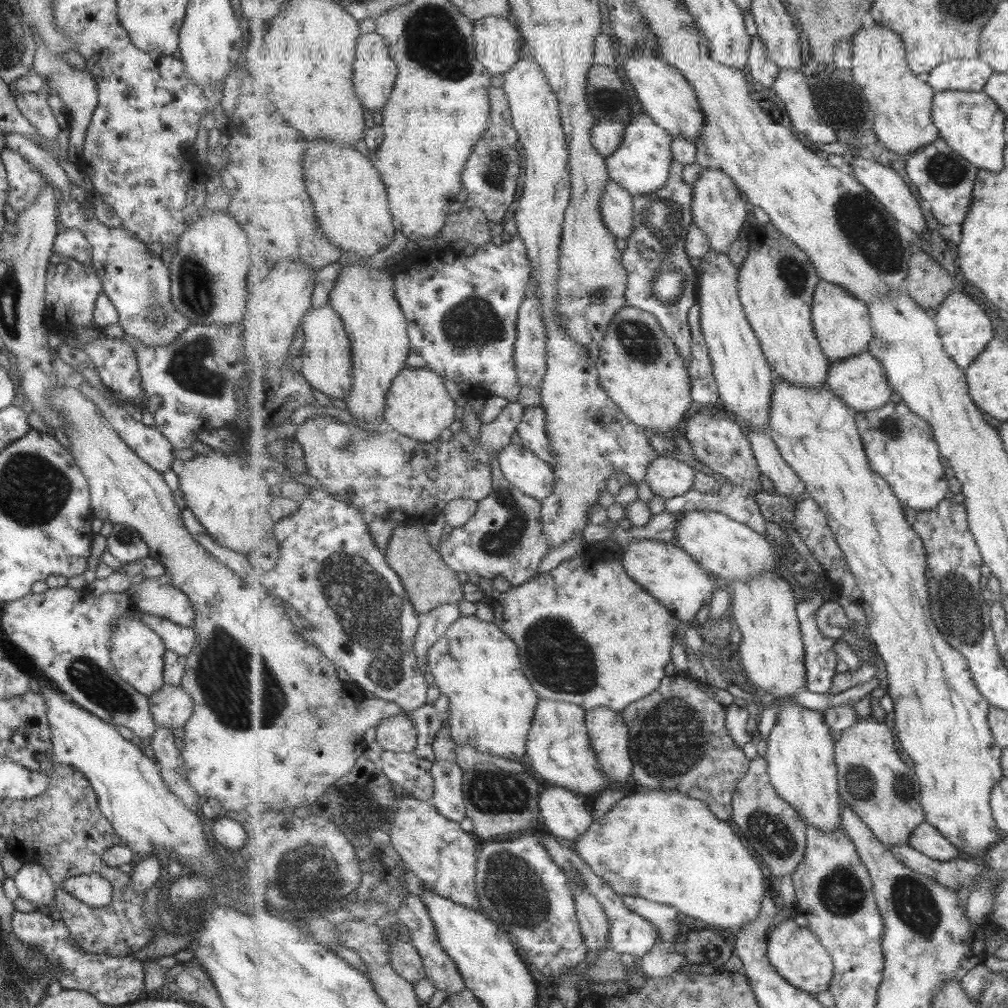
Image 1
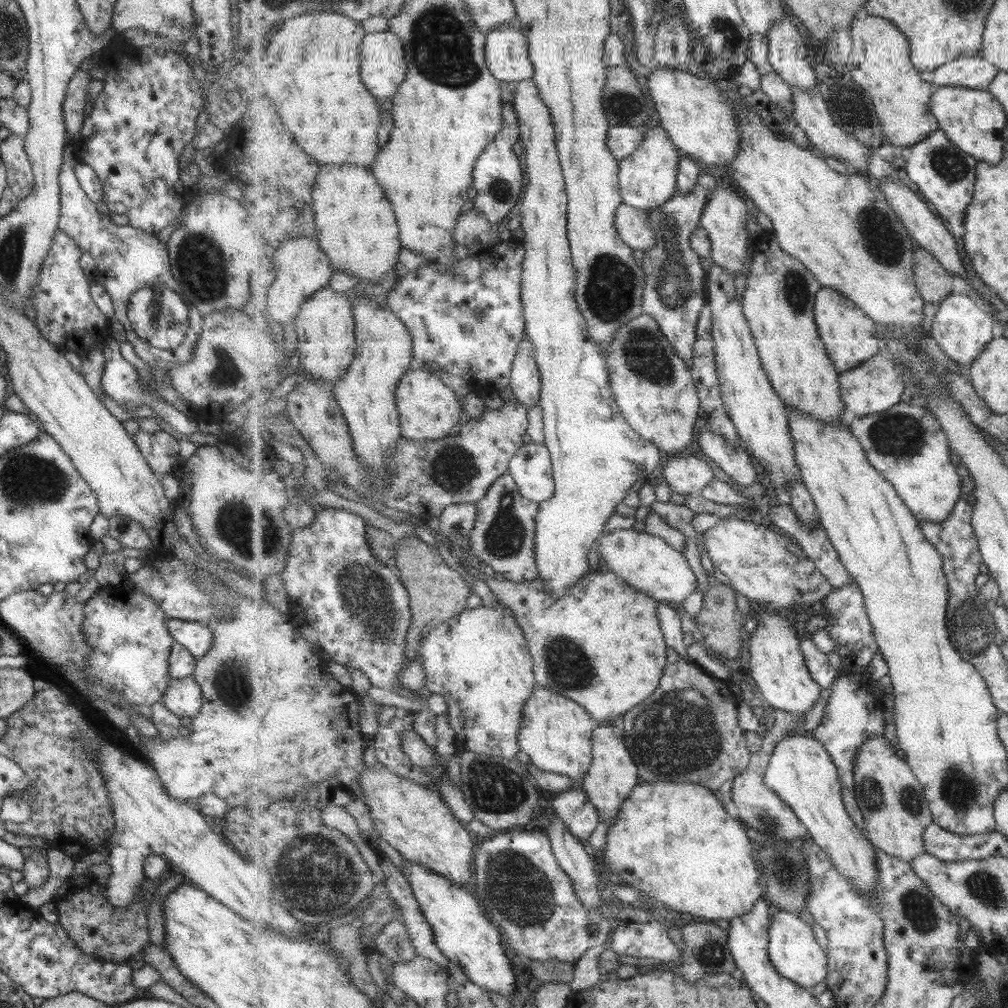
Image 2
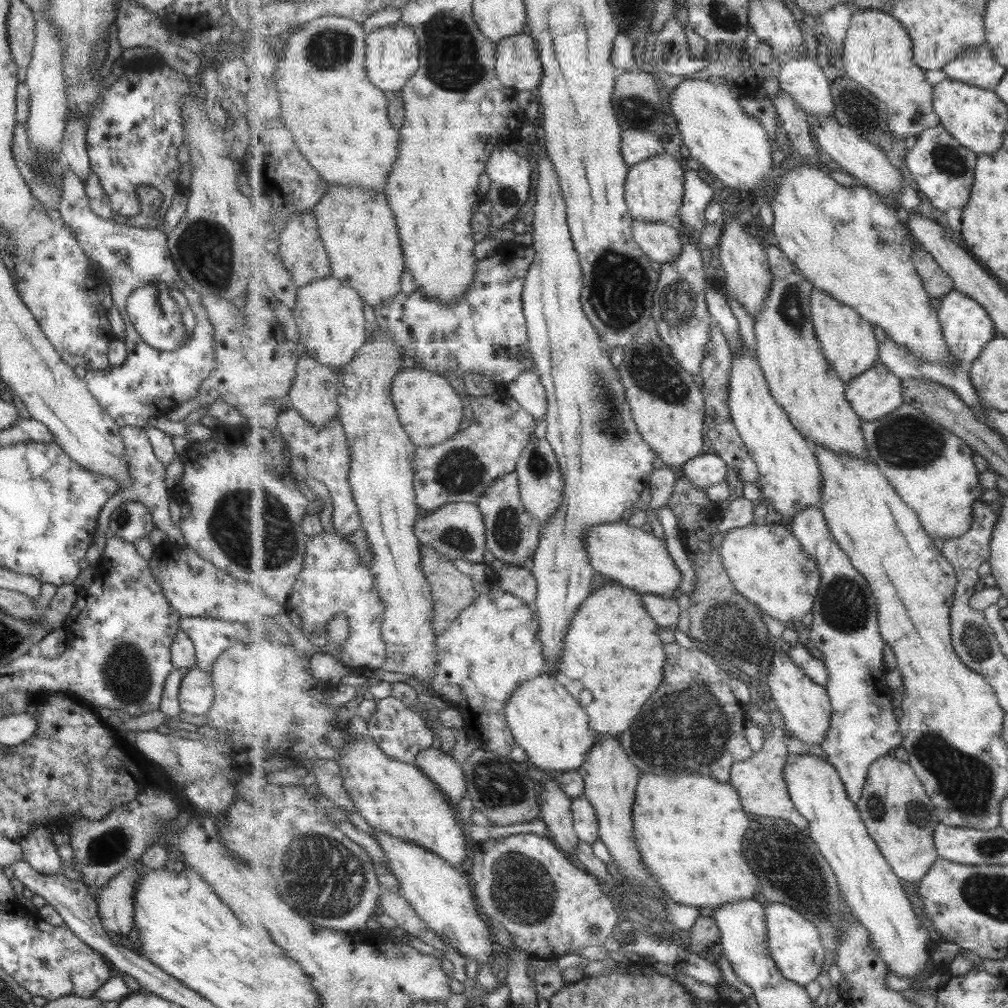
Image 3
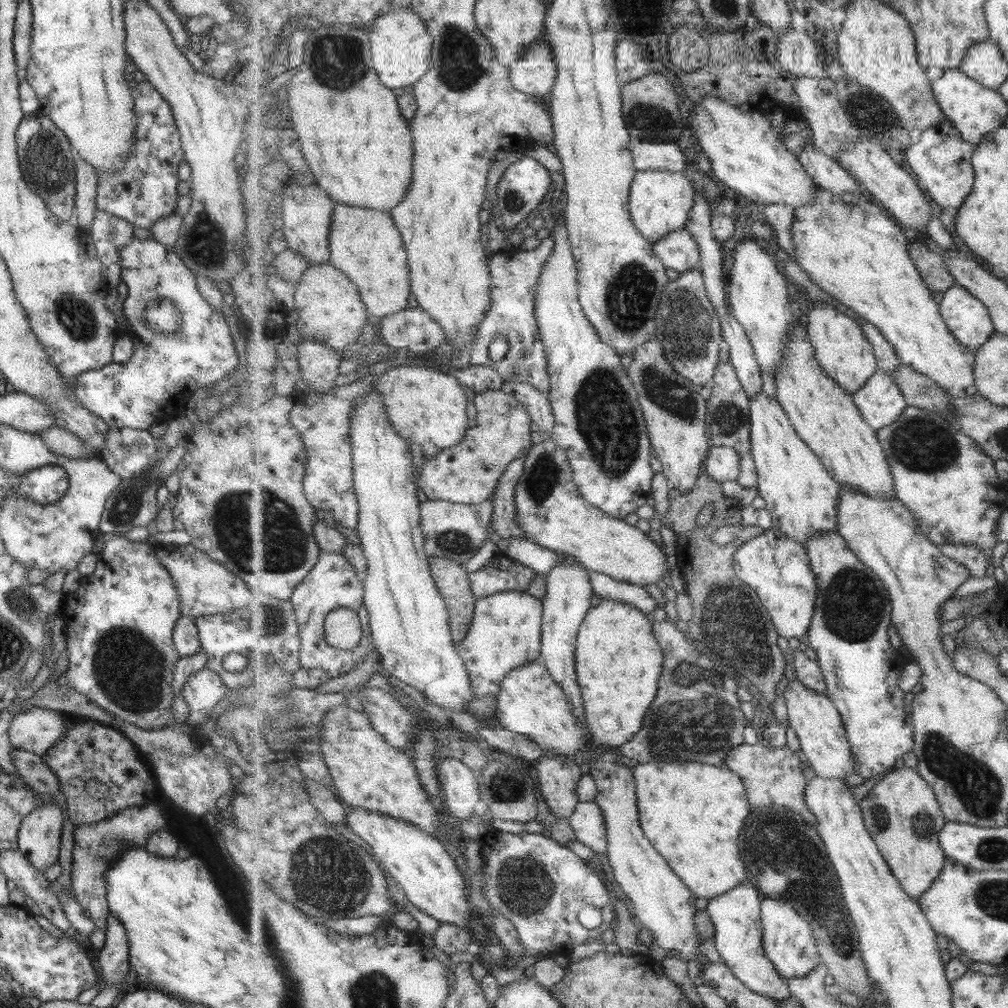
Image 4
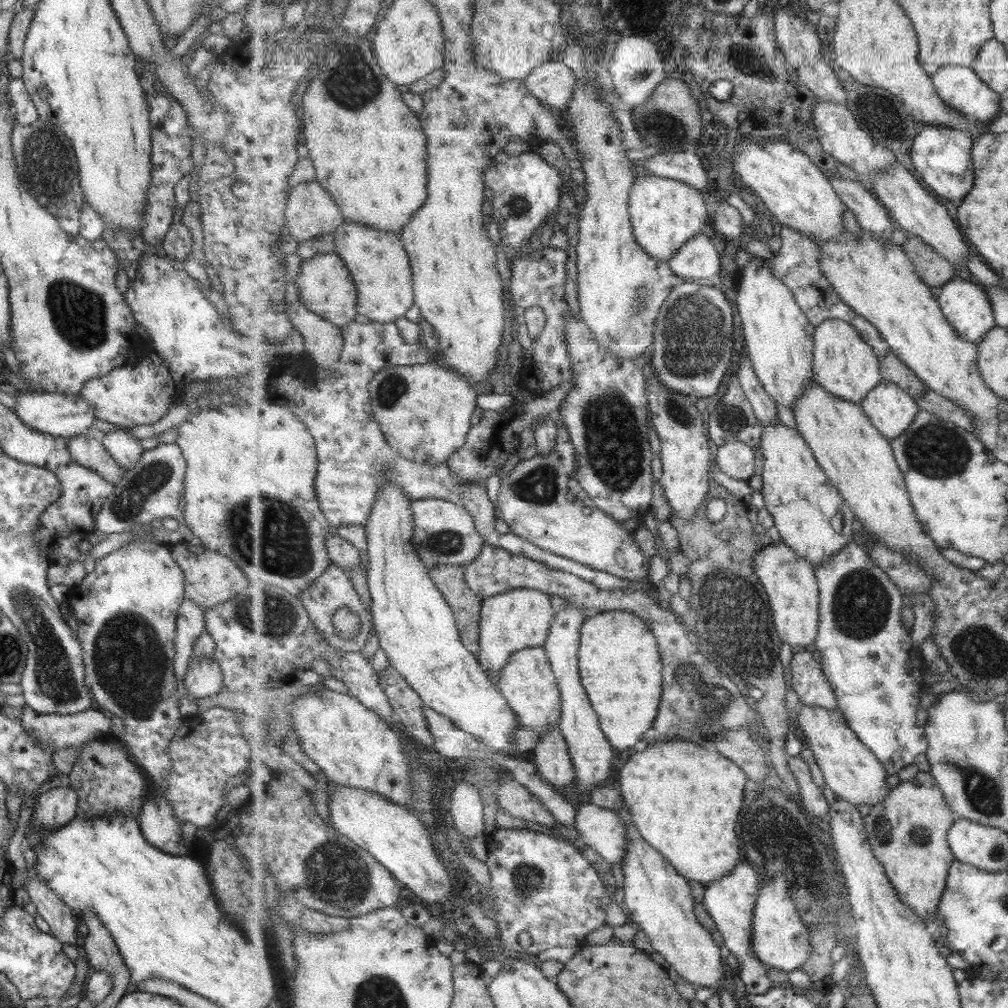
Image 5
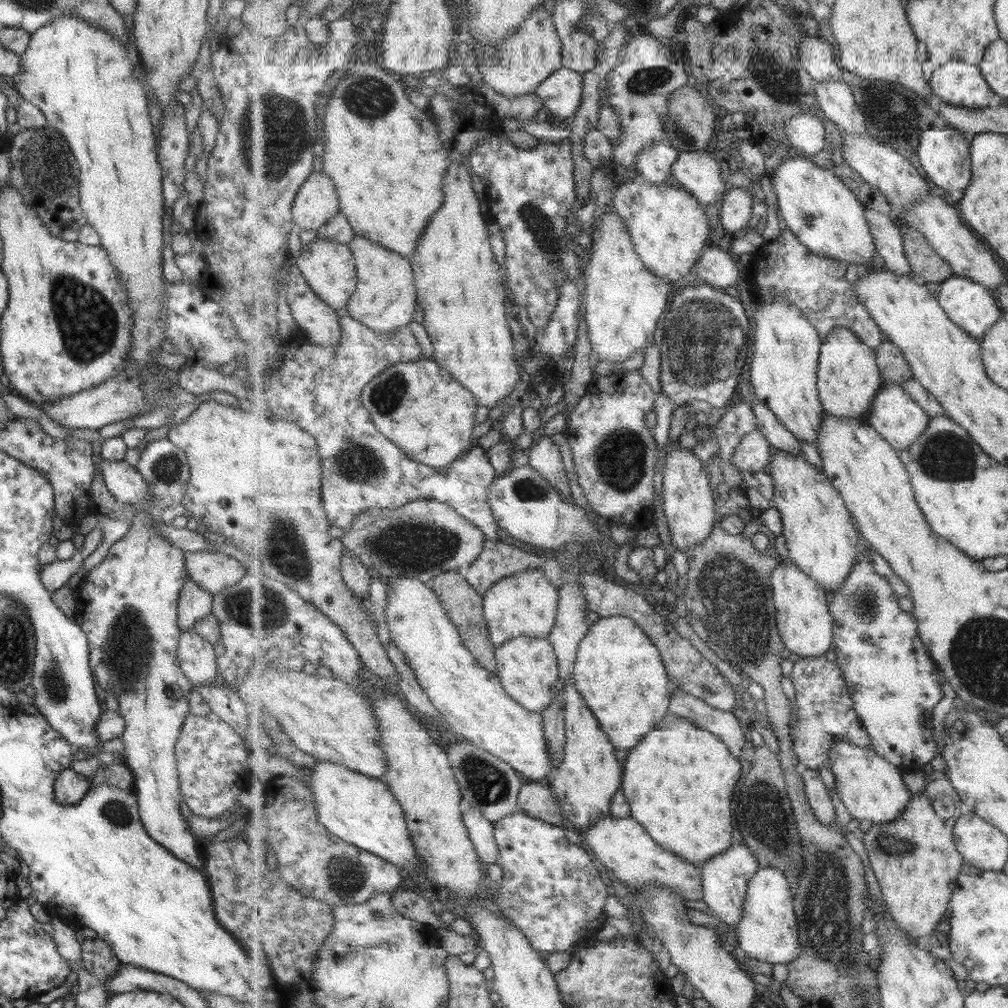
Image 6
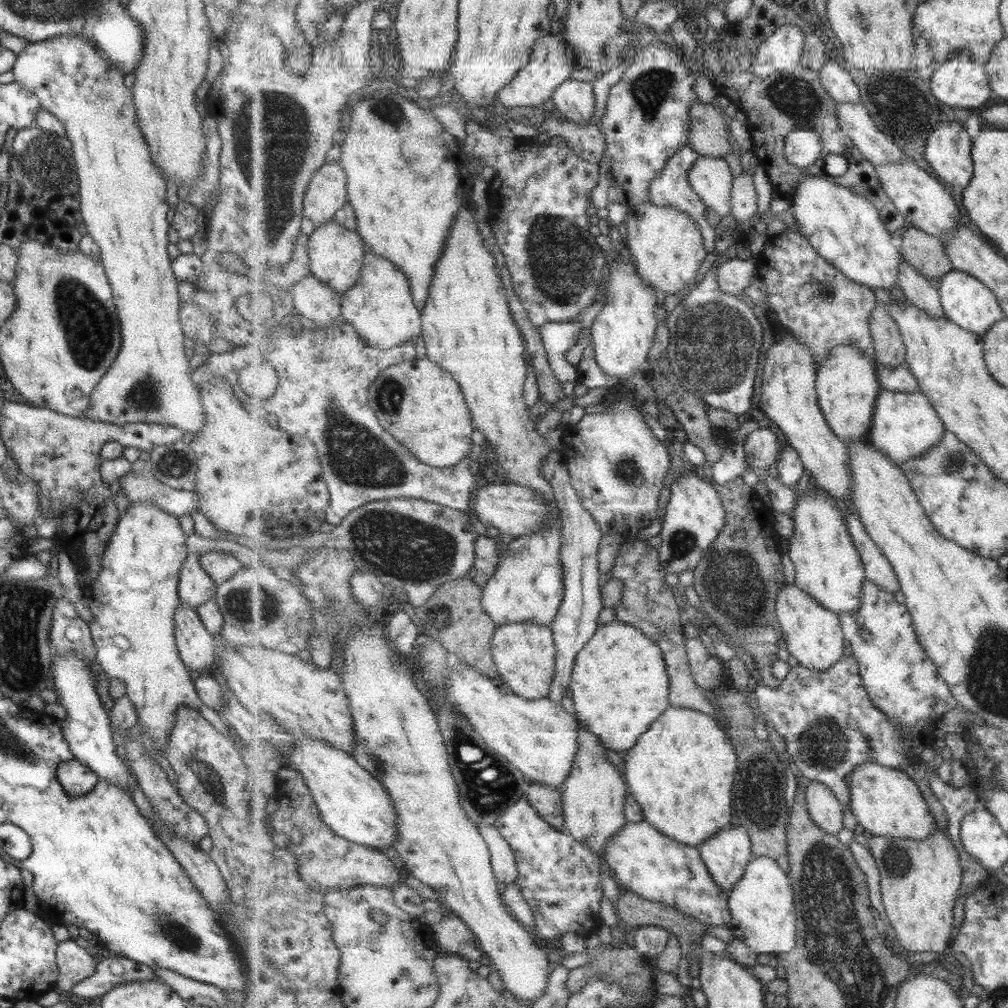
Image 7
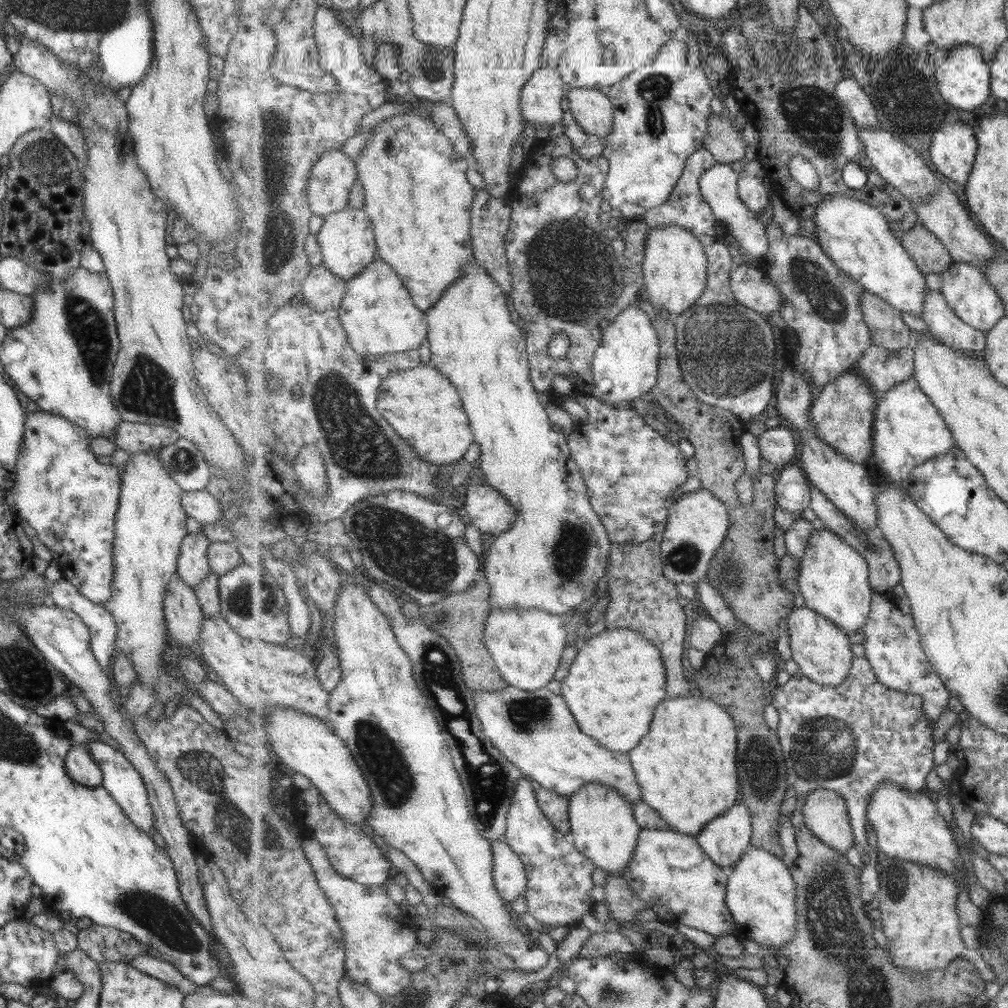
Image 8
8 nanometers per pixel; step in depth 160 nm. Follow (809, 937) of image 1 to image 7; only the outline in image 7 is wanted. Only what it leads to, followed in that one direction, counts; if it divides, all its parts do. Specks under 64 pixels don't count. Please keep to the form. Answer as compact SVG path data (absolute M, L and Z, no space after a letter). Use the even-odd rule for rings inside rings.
M759 856L747 865L746 873L729 892L730 930L736 938L759 954L777 955L795 950L798 922L794 899L794 882L774 858Z

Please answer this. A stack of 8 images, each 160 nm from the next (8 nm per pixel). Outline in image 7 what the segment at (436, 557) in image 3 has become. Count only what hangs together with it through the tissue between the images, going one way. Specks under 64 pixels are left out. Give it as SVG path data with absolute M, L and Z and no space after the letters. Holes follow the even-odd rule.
M468 577L459 578L443 584L443 588L437 589L422 607L409 607L409 613L418 625L423 638L430 637L441 642L449 654L463 659L481 674L495 679L500 677L500 672L494 661L491 641L498 626L484 609L482 598L483 587L479 583Z

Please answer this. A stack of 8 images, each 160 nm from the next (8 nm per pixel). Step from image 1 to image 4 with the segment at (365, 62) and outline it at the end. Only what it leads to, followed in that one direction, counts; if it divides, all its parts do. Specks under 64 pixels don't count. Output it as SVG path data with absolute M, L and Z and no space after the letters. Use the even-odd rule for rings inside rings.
M411 4L392 9L377 18L369 36L374 68L385 86L399 92L405 86L414 86L430 71L434 60L435 39L427 29L427 23L412 9Z

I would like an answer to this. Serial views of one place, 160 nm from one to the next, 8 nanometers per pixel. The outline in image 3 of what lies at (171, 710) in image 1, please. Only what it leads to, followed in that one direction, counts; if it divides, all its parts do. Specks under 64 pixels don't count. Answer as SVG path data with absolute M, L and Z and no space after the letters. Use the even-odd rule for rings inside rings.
M195 666L181 677L178 686L180 710L193 716L204 715L211 706L214 692L208 673Z

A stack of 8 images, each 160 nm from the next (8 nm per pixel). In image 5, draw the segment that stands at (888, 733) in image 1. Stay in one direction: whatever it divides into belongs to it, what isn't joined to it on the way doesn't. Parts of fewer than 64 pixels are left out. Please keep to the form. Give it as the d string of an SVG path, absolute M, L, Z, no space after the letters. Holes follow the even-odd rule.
M918 771L912 782L900 782L879 806L871 807L864 818L870 845L899 898L925 922L938 920L936 916L947 888L950 866L956 860L948 834L957 818L930 771Z

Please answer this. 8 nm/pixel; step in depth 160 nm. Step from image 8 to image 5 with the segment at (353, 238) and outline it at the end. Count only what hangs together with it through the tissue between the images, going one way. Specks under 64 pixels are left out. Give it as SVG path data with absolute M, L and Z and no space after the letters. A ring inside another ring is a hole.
M335 251L314 255L295 266L295 279L300 288L301 299L309 311L327 318L343 330L350 322L360 318L357 311L358 287L346 262Z

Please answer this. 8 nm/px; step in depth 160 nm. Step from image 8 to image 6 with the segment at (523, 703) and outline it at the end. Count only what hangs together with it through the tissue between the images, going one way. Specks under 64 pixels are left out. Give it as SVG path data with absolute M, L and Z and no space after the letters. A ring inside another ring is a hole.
M389 578L386 580L389 590L386 604L386 619L391 631L391 639L406 656L415 671L423 690L430 696L431 702L450 724L450 730L456 735L468 738L475 746L494 754L501 761L508 762L519 770L524 778L532 782L550 780L557 770L554 758L550 755L545 738L544 718L541 712L531 712L521 706L502 685L498 674L487 670L475 655L471 654L459 636L458 628L450 619L446 608L431 585L426 585L417 578Z

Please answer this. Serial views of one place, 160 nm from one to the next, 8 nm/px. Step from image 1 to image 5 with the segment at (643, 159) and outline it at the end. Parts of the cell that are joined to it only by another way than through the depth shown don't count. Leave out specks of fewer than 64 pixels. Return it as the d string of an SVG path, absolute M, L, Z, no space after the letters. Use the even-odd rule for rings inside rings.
M646 174L636 177L630 194L630 219L639 244L659 261L670 258L707 224L707 204L703 193L686 182Z

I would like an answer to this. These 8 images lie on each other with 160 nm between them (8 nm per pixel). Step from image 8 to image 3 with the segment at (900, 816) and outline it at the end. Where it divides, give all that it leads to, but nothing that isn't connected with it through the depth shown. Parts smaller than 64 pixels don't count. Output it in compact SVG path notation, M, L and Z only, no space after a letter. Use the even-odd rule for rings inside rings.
M777 651L772 656L768 672L770 688L777 710L783 715L785 726L797 739L821 746L831 728L832 704L826 687L816 683L789 654Z

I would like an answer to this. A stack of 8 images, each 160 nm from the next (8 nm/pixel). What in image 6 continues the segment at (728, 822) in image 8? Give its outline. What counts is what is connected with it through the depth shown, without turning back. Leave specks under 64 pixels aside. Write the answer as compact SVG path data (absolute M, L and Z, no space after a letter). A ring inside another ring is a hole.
M737 840L729 850L710 858L706 864L700 866L703 869L704 878L704 902L720 920L733 930L742 921L750 880L760 867L758 858L751 852L751 849L747 846L739 846Z

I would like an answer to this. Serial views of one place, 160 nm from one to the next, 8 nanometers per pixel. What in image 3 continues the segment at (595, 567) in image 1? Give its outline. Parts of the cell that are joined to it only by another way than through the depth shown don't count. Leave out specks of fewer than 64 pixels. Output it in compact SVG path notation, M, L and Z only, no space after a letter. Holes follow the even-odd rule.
M604 583L591 591L571 621L565 650L558 670L548 666L547 673L567 687L590 716L590 725L603 734L619 736L631 728L643 704L657 693L664 679L666 650L659 638L659 625L644 605L642 593L621 584Z

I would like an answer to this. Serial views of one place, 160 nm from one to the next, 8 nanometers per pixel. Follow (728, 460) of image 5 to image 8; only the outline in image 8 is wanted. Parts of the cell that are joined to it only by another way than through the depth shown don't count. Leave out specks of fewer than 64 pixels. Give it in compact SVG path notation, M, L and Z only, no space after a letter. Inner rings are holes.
M777 426L766 429L758 439L763 460L776 466L787 465L795 460L797 440L792 430Z

